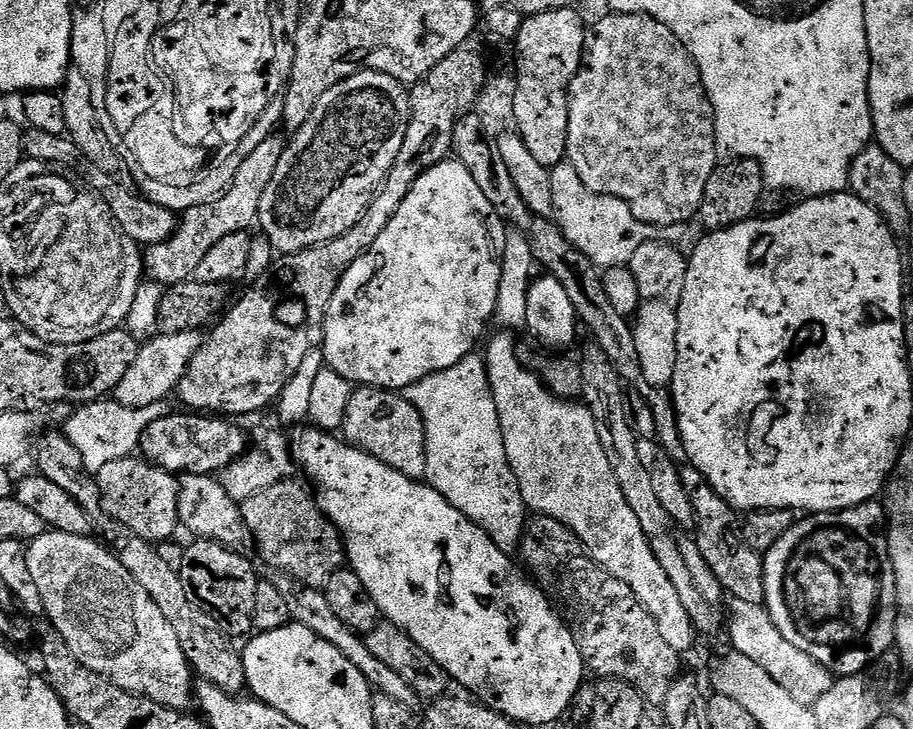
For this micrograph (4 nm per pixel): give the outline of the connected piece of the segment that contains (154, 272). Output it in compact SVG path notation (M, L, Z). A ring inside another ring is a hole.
M273 134L240 164L235 180L225 194L185 210L181 222L169 239L145 249L144 266L149 274L147 277L162 288L179 287L197 273L206 254L222 238L251 229L283 154L284 140L280 134Z

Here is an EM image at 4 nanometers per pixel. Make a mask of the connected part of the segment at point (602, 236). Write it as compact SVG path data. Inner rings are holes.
M563 160L561 163L551 167L549 173L551 194L553 196L552 214L557 227L567 238L569 244L582 250L592 260L593 265L597 267L609 268L624 265L626 262L624 254L626 252L622 252L622 254L610 252L608 250L610 246L606 246L606 250L604 250L604 242L608 244L612 240L618 240L626 232L628 226L622 226L622 222L628 218L628 214L626 214L627 207L613 196L594 193L591 189L585 187L582 180L578 178L574 166L567 160ZM596 242L598 242L598 246L596 246ZM596 248L600 248L600 250L596 250Z

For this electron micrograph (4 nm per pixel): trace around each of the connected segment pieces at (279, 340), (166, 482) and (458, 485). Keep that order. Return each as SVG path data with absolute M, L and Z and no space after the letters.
M351 229L328 244L306 248L303 252L293 252L280 258L284 260L277 259L271 269L253 283L256 285L236 305L233 303L232 310L230 308L207 333L208 341L193 351L188 368L179 382L179 403L183 407L185 404L185 409L197 413L219 414L224 418L248 416L251 412L262 411L267 404L275 405L284 387L298 373L306 354L323 341L324 316L328 313L334 290L344 277L344 271L360 256L360 240L364 240L364 236Z
M129 456L104 464L96 474L96 480L99 480L102 488L100 506L103 506L106 513L134 524L133 529L143 539L159 544L158 542L168 539L176 528L178 530L180 524L177 518L179 479L173 473L158 470L140 484L142 468L135 460L135 457Z
M483 355L464 356L453 368L411 385L406 395L424 420L427 483L471 524L478 525L499 548L515 549L524 535L526 507L514 470L506 458Z

